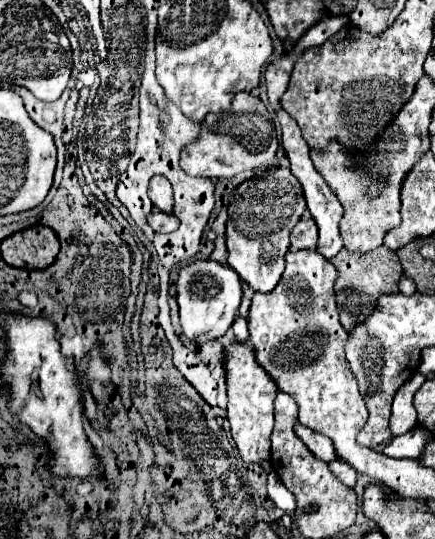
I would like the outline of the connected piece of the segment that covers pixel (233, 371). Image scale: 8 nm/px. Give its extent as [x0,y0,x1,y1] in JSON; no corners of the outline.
[225,343,277,463]

